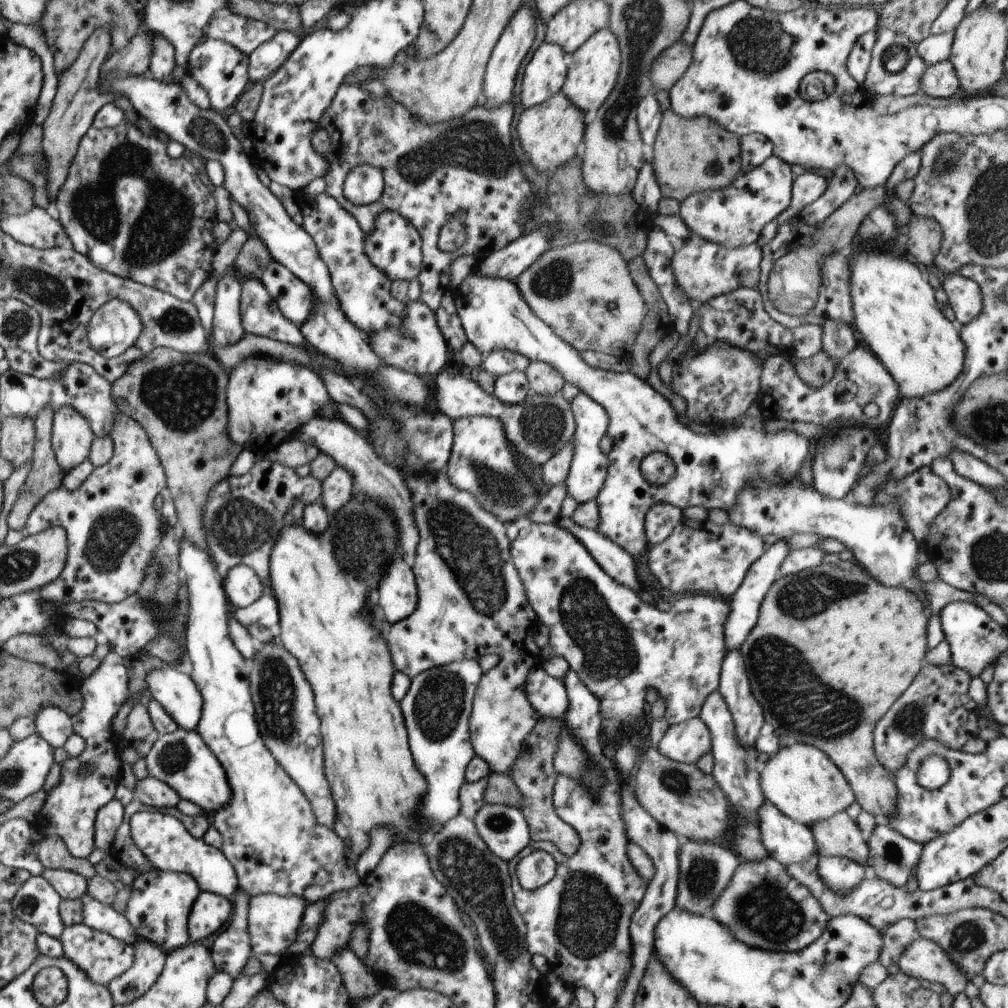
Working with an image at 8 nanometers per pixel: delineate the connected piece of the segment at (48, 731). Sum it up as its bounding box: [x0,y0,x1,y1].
[33,706,73,748]

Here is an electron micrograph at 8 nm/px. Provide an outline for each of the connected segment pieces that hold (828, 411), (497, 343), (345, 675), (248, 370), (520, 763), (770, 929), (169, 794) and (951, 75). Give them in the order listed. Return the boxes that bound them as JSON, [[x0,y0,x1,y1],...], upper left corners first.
[[755,346,899,428],[453,272,811,556],[265,498,423,868],[225,358,333,456],[509,718,579,856],[709,856,829,952],[133,776,181,810],[921,60,959,98]]

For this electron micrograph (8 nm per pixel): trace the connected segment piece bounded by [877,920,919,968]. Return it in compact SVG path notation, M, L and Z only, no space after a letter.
M899 920L893 926L889 926L885 930L879 930L879 932L881 932L881 938L883 938L883 948L879 952L877 962L883 964L885 968L889 964L897 964L903 948L919 938L913 920Z

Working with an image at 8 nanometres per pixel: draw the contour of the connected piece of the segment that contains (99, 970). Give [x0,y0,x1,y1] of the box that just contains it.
[59,922,135,986]

